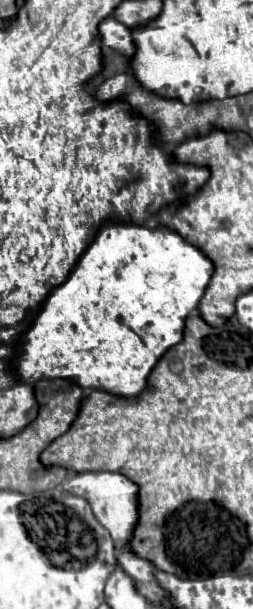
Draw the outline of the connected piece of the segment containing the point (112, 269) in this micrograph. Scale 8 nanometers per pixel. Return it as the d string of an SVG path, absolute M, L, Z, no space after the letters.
M109 223L81 255L69 279L51 291L45 307L25 333L17 373L25 383L37 379L63 377L79 383L83 389L95 387L113 391L121 397L135 397L145 389L145 381L159 359L173 345L183 341L185 319L199 309L199 301L215 273L215 263L177 231L157 225L143 227L135 223Z

